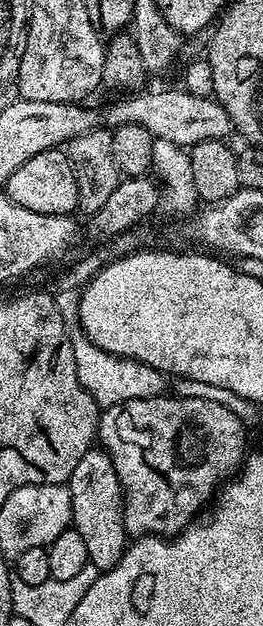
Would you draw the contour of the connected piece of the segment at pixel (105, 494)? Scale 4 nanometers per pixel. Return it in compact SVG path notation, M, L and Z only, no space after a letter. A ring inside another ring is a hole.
M92 447L76 463L68 482L72 499L72 528L84 539L88 547L88 559L99 571L105 571L118 564L126 551L128 534L122 514L122 488L112 467L112 459L101 447Z

